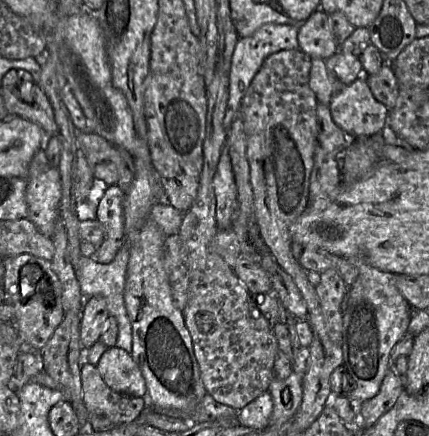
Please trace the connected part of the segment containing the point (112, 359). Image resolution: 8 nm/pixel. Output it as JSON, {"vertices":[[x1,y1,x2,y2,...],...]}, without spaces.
{"vertices":[[112,346,102,354,96,368,104,382,114,391,134,397,146,397,145,378,132,355]]}

